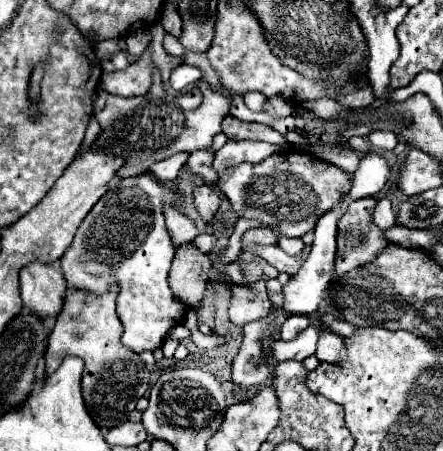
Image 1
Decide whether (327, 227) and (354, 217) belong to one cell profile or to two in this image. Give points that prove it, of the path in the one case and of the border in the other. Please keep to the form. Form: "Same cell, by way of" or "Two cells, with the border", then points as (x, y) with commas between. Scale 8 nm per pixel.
Two cells, with the border (335, 277), (335, 261), (336, 256), (338, 254), (338, 222), (339, 219), (341, 219), (341, 217), (345, 214), (345, 211), (347, 211), (351, 201)

